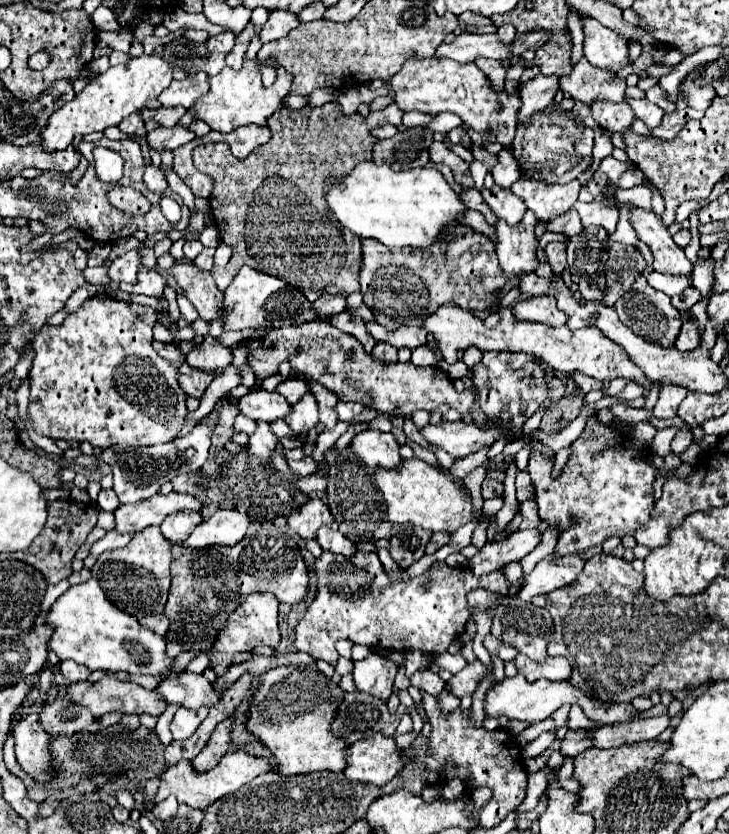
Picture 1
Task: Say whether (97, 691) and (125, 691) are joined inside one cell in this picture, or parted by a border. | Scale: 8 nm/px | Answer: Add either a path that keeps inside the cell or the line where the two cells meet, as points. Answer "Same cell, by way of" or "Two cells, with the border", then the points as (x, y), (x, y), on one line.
Same cell, by way of (111, 690)

